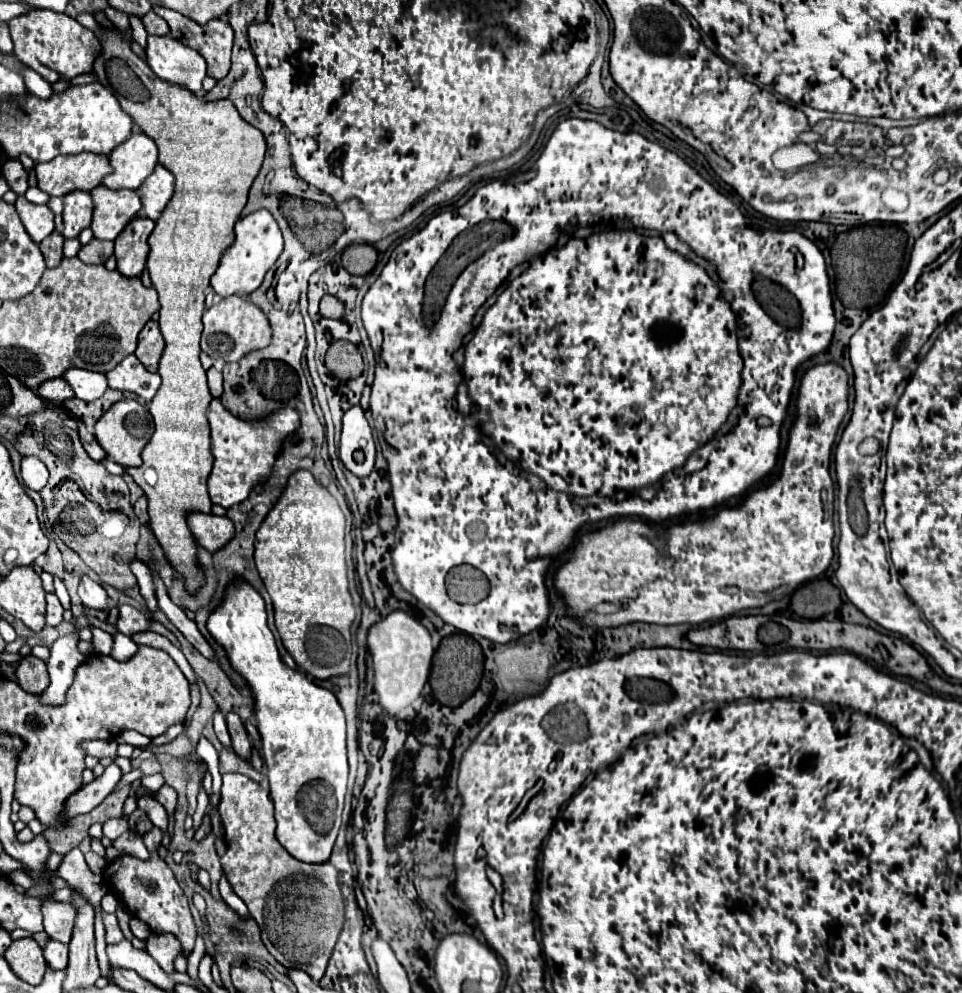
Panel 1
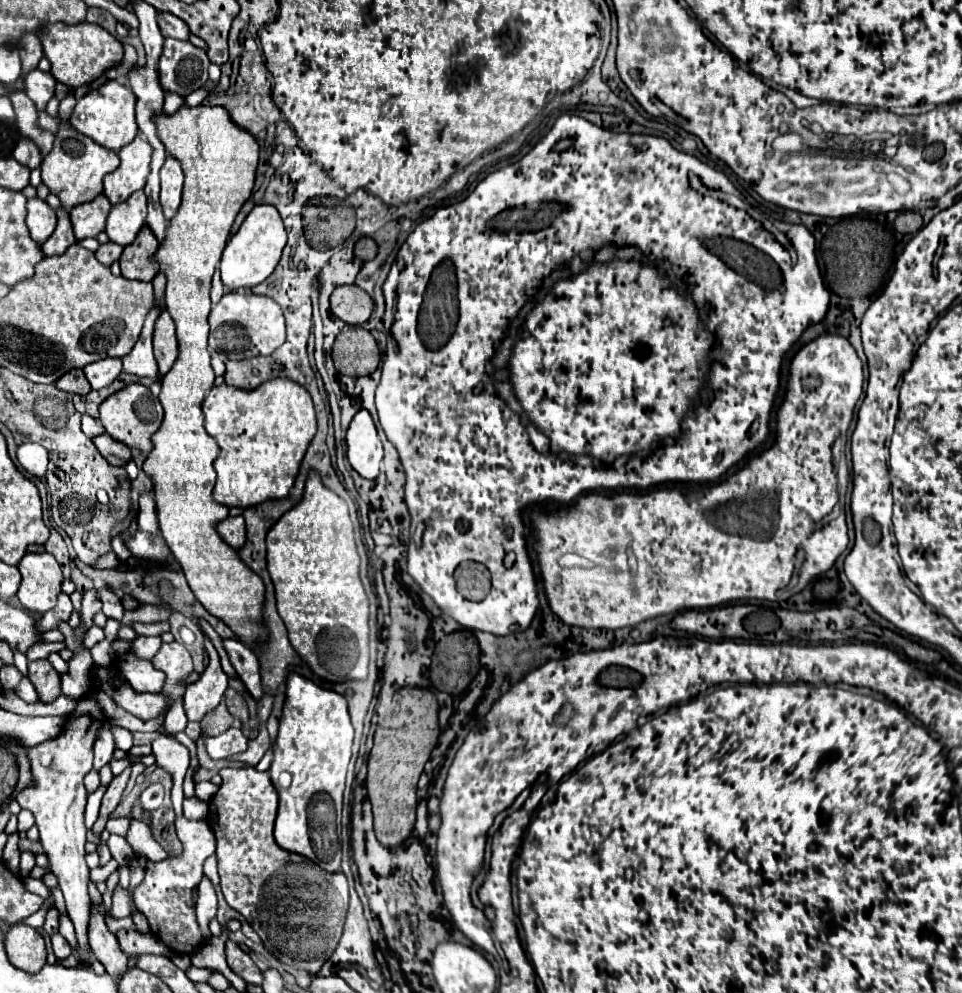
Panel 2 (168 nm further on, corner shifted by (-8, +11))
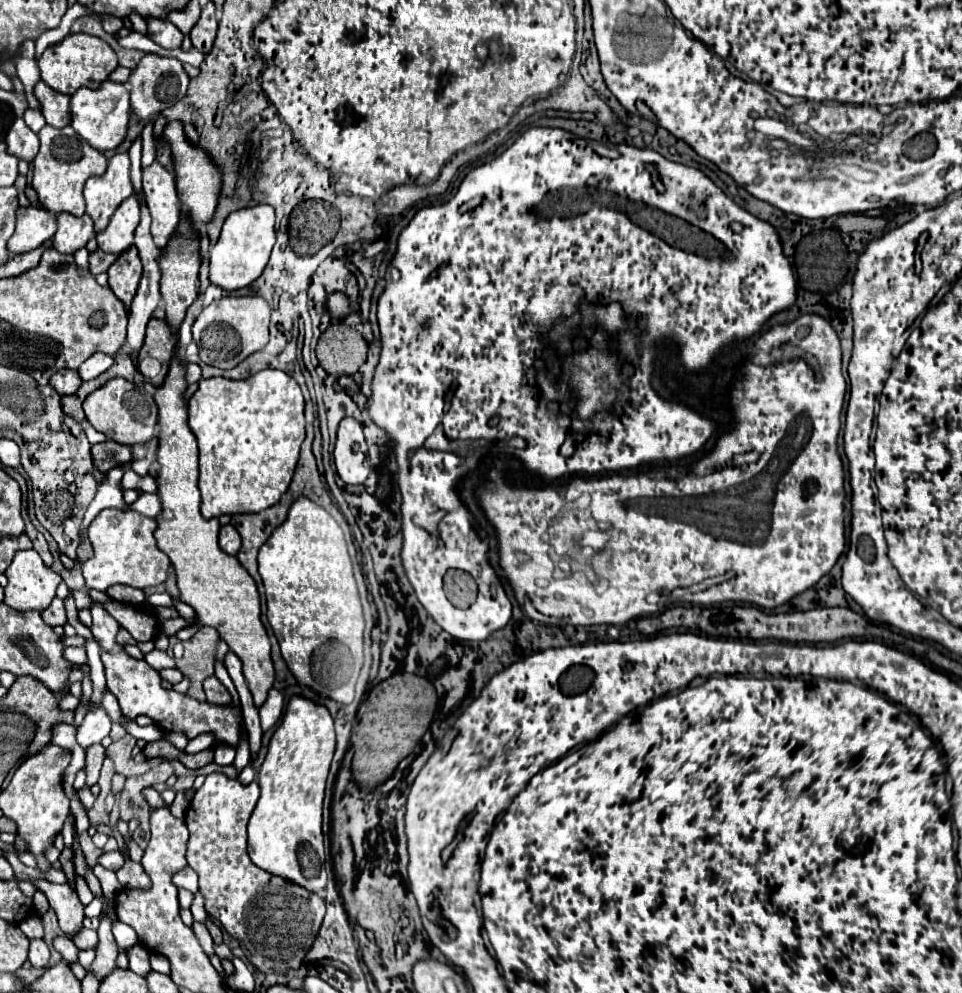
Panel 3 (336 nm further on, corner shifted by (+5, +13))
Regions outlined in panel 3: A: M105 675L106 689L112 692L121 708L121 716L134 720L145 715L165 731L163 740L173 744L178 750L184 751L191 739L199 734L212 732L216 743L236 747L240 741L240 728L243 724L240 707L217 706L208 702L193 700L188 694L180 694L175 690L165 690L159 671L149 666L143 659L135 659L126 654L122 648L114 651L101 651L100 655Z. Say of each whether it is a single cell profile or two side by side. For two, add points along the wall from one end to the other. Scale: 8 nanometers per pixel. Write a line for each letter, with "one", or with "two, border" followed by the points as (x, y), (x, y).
A: two, border (165, 732), (183, 732), (190, 739)

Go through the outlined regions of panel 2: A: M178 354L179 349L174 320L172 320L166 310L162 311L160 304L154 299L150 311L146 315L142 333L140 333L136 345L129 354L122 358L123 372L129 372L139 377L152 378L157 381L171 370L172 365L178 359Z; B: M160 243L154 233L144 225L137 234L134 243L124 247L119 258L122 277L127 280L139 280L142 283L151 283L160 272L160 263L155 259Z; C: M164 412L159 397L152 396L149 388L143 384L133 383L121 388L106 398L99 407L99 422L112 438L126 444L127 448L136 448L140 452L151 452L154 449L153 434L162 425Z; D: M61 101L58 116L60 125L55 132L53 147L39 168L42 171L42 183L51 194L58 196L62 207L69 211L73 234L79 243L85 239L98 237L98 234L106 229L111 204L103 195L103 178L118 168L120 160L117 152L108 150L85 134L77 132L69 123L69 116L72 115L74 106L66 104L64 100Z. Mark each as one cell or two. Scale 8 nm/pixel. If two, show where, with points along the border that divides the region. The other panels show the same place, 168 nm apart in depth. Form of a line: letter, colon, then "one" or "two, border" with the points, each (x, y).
A: two, border (162, 311), (155, 319), (152, 333), (152, 350), (157, 364), (159, 379)
B: one
C: one
D: two, border (102, 193), (94, 199), (76, 204), (68, 210)

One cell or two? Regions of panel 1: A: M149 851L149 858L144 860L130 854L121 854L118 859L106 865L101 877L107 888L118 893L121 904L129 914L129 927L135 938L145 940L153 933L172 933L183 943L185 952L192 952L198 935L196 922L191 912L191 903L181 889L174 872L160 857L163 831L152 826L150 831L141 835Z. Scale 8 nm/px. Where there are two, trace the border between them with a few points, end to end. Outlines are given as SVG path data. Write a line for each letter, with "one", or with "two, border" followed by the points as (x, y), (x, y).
A: two, border (129, 916), (137, 916), (151, 931)

